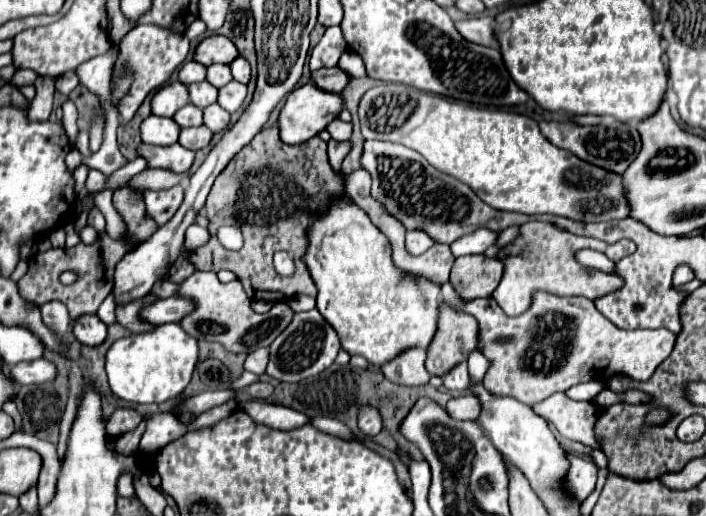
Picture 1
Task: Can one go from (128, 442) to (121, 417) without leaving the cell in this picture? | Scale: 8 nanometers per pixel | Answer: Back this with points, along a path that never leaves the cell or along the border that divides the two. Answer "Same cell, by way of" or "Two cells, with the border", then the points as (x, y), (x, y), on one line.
Two cells, with the border (115, 439), (118, 436), (121, 436), (122, 434), (125, 434), (126, 432), (133, 430), (141, 422), (142, 418)

